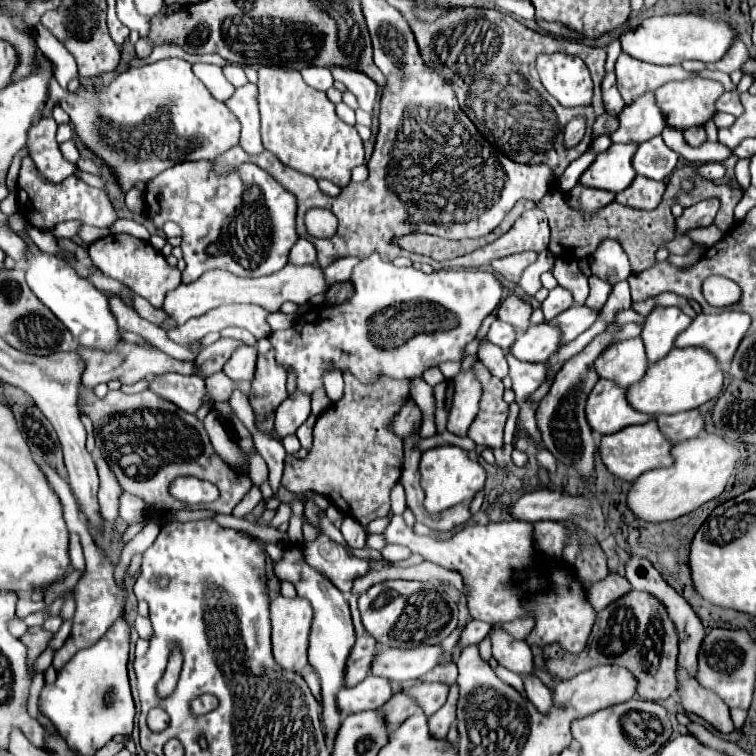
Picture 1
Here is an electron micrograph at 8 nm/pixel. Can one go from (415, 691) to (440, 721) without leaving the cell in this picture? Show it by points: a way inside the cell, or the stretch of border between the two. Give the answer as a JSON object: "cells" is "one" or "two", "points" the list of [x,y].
{"cells":"two","points":[[428,717],[433,716],[435,712],[438,712],[445,705],[445,702],[448,698],[450,687]]}

